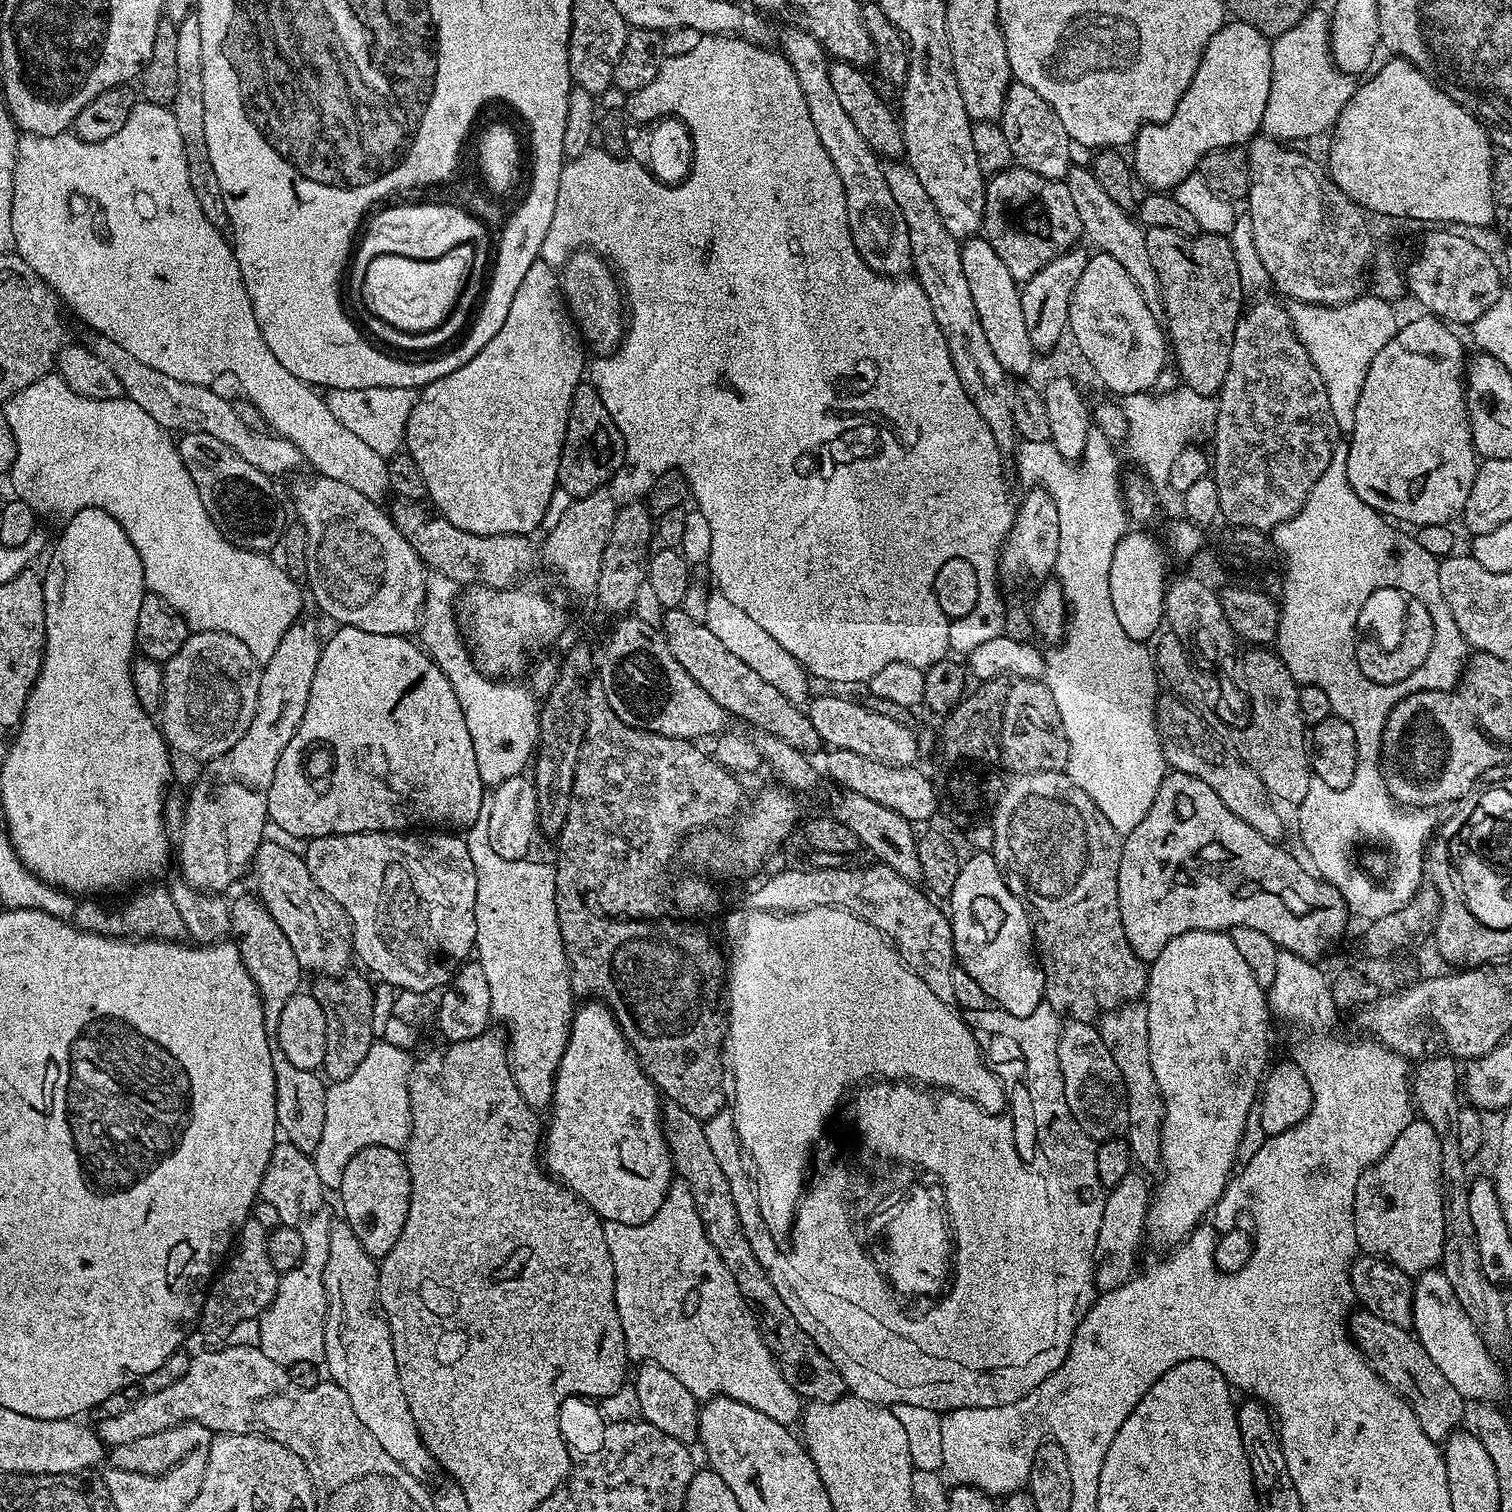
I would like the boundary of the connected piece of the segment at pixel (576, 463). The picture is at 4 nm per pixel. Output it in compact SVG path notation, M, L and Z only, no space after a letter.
M580 383L574 390L570 406L564 445L558 462L557 485L566 489L573 498L588 496L601 491L625 463L624 439L618 426L614 426L614 418L610 418L610 410L606 410L592 383Z

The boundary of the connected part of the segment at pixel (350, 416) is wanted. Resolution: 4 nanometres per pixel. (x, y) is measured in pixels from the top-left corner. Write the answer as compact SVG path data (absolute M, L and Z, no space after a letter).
M364 384L360 390L338 390L331 388L325 395L330 412L342 422L346 430L361 438L366 446L372 447L386 458L397 455L403 447L406 422L410 410L416 404L417 391L408 387L372 387Z

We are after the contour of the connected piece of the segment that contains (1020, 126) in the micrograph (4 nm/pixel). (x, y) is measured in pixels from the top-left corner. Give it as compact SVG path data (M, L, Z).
M1015 82L1008 85L1004 113L998 123L1010 142L1012 159L1019 167L1034 170L1034 174L1042 174L1042 178L1064 180L1067 177L1069 168L1073 167L1074 154L1069 149L1071 138L1066 134L1066 126L1058 122L1058 114L1054 114L1052 107L1038 98L1030 86Z

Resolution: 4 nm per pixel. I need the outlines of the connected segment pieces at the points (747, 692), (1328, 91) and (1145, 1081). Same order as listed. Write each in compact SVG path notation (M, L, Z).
M683 607L670 608L663 613L662 631L670 646L670 654L678 658L678 666L727 710L729 717L745 720L753 724L764 736L782 738L782 742L790 742L794 750L805 754L813 754L822 748L818 730L814 730L814 722L810 722L807 711L801 705L792 704L786 694L762 678L758 670L742 662L737 655L726 650L725 644L717 639L717 635L707 628L702 620L690 618Z
M1313 7L1298 22L1298 26L1290 26L1286 34L1272 40L1272 69L1270 70L1270 98L1266 98L1266 114L1262 114L1260 127L1263 135L1271 136L1281 142L1300 142L1311 136L1320 136L1329 131L1336 123L1338 114L1350 102L1356 93L1358 84L1351 75L1341 70L1332 60L1331 38L1329 36L1329 13Z
M1140 1002L1121 1004L1119 1008L1101 1015L1098 1027L1102 1042L1106 1042L1106 1050L1110 1050L1110 1058L1114 1058L1118 1074L1124 1083L1124 1099L1128 1101L1126 1139L1132 1159L1141 1169L1159 1169L1160 1127L1164 1121L1164 1103L1158 1090L1158 1078L1154 1078L1154 1070L1150 1070L1148 1009Z

